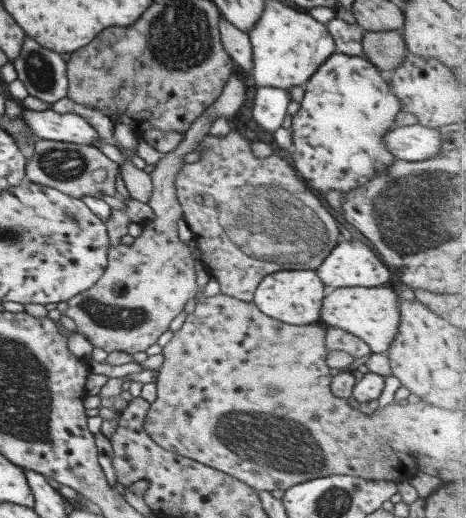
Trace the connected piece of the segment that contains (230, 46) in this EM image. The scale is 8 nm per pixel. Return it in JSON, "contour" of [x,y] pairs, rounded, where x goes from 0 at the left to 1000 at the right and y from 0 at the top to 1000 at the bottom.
{"contour":[[[485,37],[468,41],[468,66],[479,95],[504,122],[506,133],[515,139],[536,141],[541,127],[541,98],[532,64],[511,58]]]}

